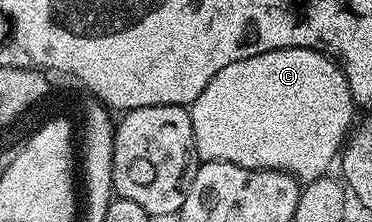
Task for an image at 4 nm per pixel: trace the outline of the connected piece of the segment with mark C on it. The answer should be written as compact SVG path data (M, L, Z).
M287 47L226 65L191 105L196 154L206 163L233 163L251 171L285 171L301 184L323 179L354 126L354 104L343 71L321 51Z

